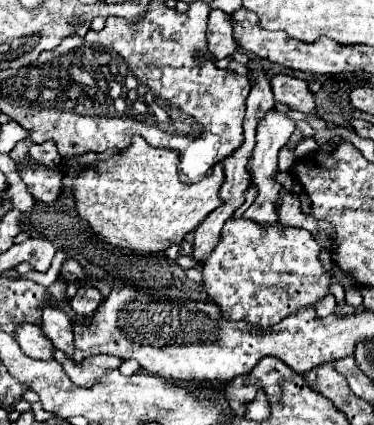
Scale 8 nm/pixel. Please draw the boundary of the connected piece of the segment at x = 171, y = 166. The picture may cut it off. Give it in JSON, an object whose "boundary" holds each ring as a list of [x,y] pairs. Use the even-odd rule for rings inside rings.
{"boundary":[[[134,135],[128,149],[112,159],[96,163],[96,169],[84,169],[74,183],[76,209],[88,219],[90,229],[114,247],[156,253],[168,245],[182,243],[222,199],[218,195],[224,179],[224,167],[218,163],[210,177],[198,183],[182,183],[178,175],[178,153],[170,149],[150,147],[142,137]]]}

